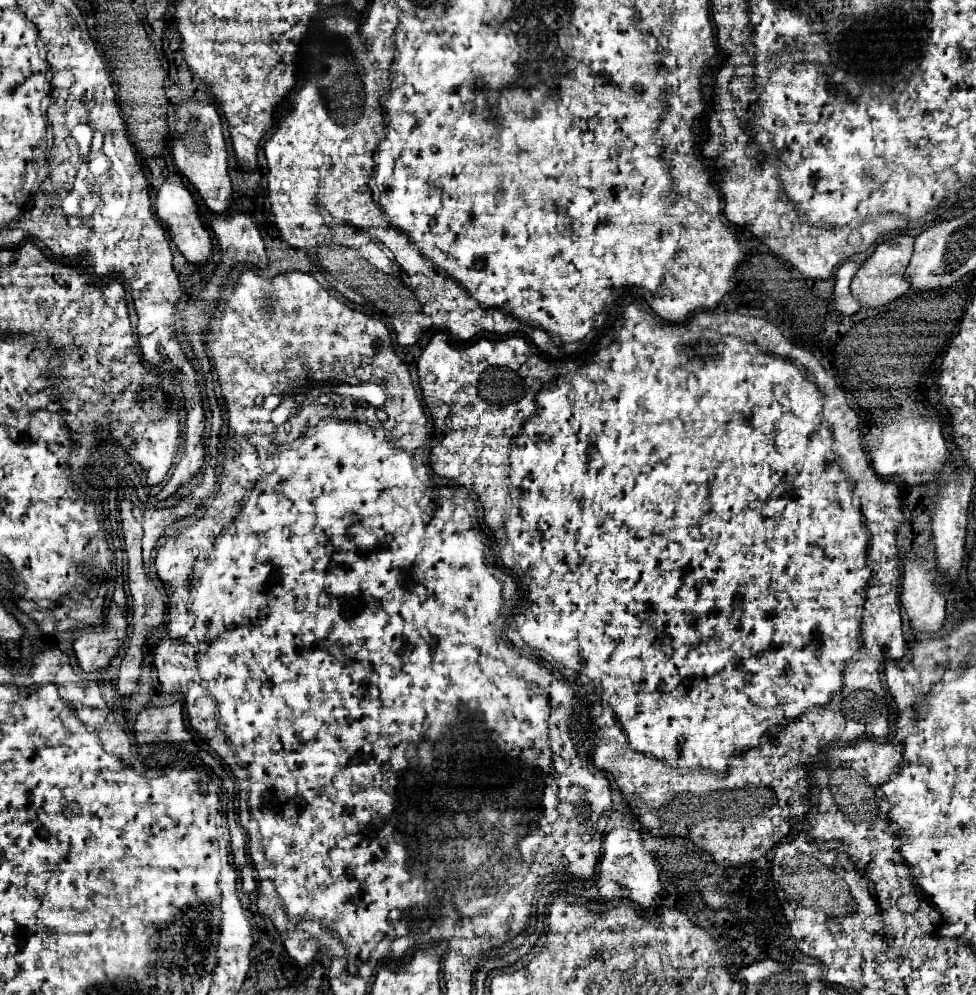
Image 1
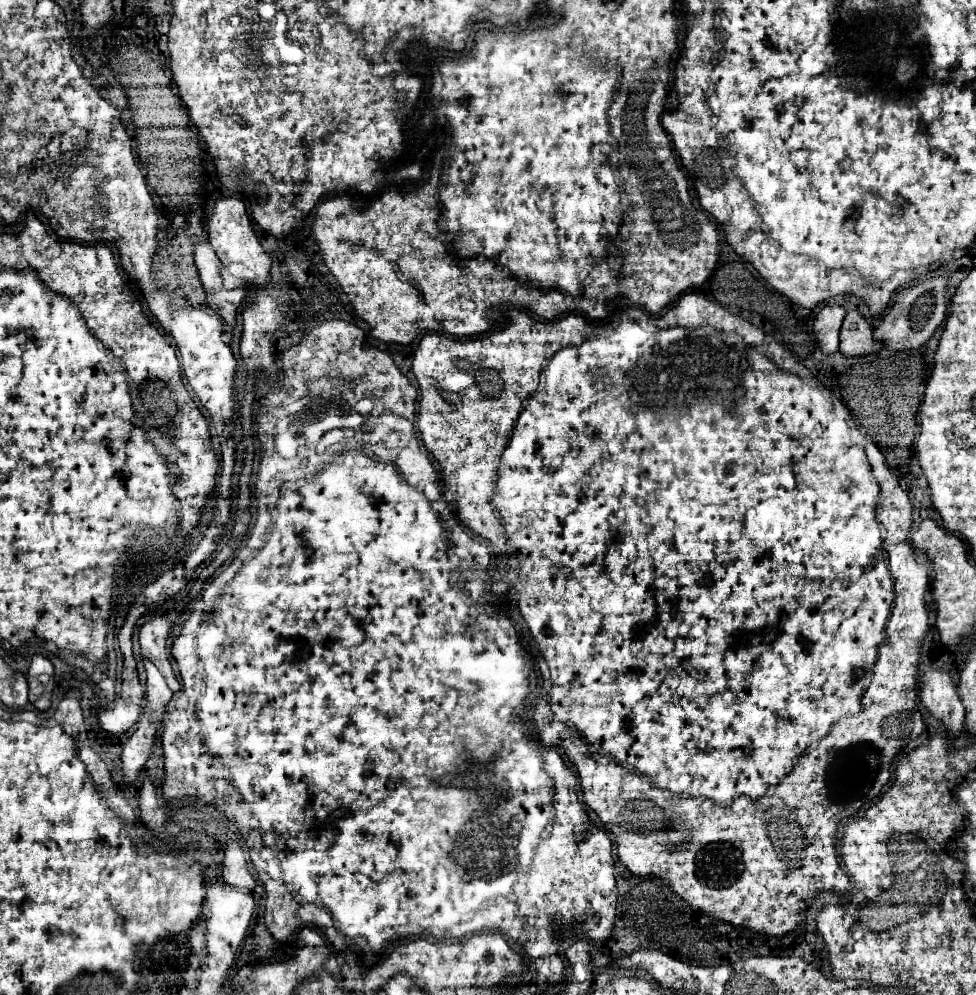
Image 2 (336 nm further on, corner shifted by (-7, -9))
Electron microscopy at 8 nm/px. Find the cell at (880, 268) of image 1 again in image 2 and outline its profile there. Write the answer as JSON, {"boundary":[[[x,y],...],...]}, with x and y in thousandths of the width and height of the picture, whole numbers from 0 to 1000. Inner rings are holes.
{"boundary":[[[871,312],[861,332],[861,354],[867,358],[900,354],[904,350],[904,344],[895,342],[893,334],[893,326],[879,312]]]}

